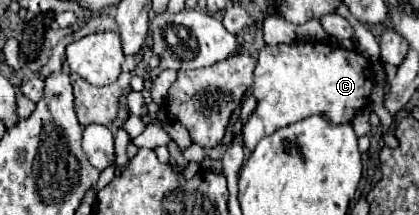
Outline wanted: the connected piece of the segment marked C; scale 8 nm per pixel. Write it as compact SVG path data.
M322 41L264 45L258 55L252 85L252 95L258 105L242 129L244 145L252 151L262 137L310 115L324 115L332 125L350 123L354 115L370 103L372 87L374 75L370 63L354 49L348 51Z

